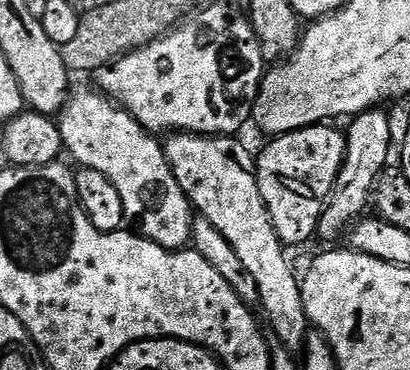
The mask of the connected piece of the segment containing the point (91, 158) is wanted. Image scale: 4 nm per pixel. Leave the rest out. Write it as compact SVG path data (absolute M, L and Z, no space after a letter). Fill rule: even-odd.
M75 88L57 118L65 152L71 153L81 168L100 171L100 175L116 183L127 218L138 221L141 236L165 249L187 248L194 236L196 213L180 183L176 183L163 142L147 133L131 113L114 104L105 93L89 88Z

